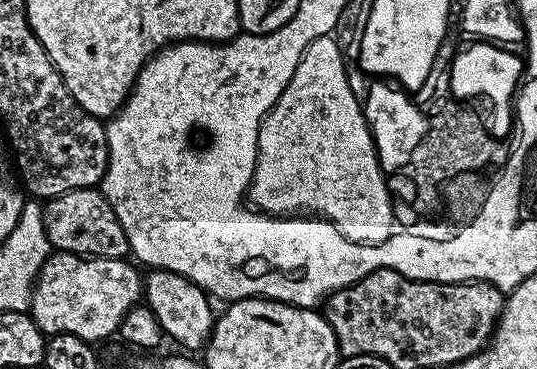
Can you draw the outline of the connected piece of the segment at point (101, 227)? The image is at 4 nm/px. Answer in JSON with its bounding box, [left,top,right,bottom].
[43,187,128,260]

